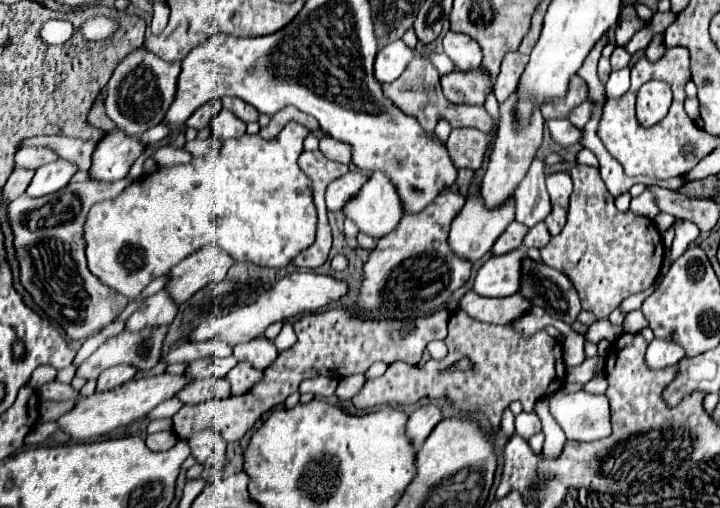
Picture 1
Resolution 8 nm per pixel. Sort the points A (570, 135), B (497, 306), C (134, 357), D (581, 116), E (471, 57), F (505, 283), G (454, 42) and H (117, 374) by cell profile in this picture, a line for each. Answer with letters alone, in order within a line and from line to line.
A
B
C
D
E G
F
H

